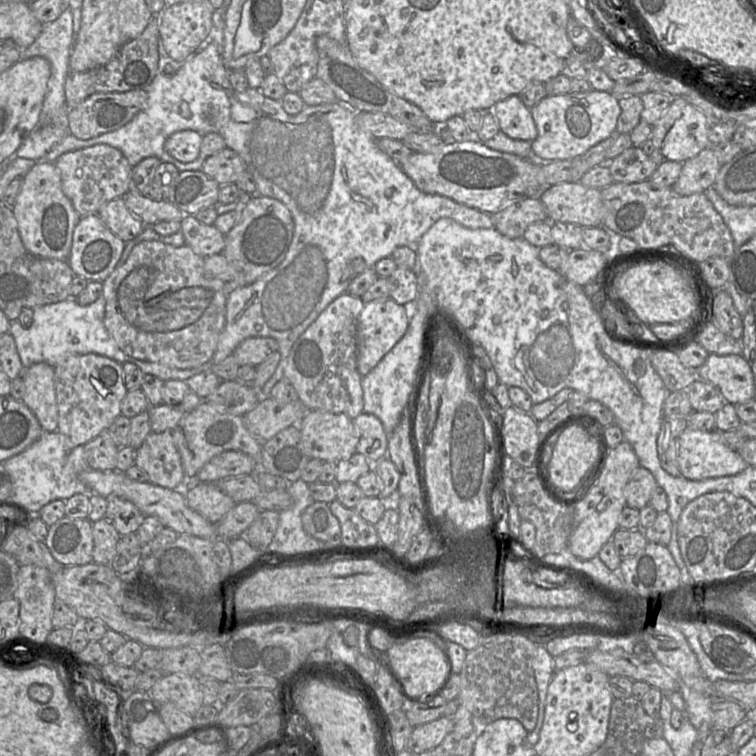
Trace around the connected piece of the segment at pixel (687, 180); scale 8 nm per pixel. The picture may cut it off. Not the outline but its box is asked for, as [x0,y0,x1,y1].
[671,147,721,196]

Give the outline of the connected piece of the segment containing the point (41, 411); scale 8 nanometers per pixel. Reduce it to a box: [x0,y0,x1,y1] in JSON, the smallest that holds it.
[21,362,58,432]

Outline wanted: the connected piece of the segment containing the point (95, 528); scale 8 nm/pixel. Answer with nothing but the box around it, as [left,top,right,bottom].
[92,518,121,565]

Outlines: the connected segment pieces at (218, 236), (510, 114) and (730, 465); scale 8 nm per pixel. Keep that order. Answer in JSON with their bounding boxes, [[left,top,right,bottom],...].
[[180,214,225,257],[493,95,537,142],[677,426,748,481]]

